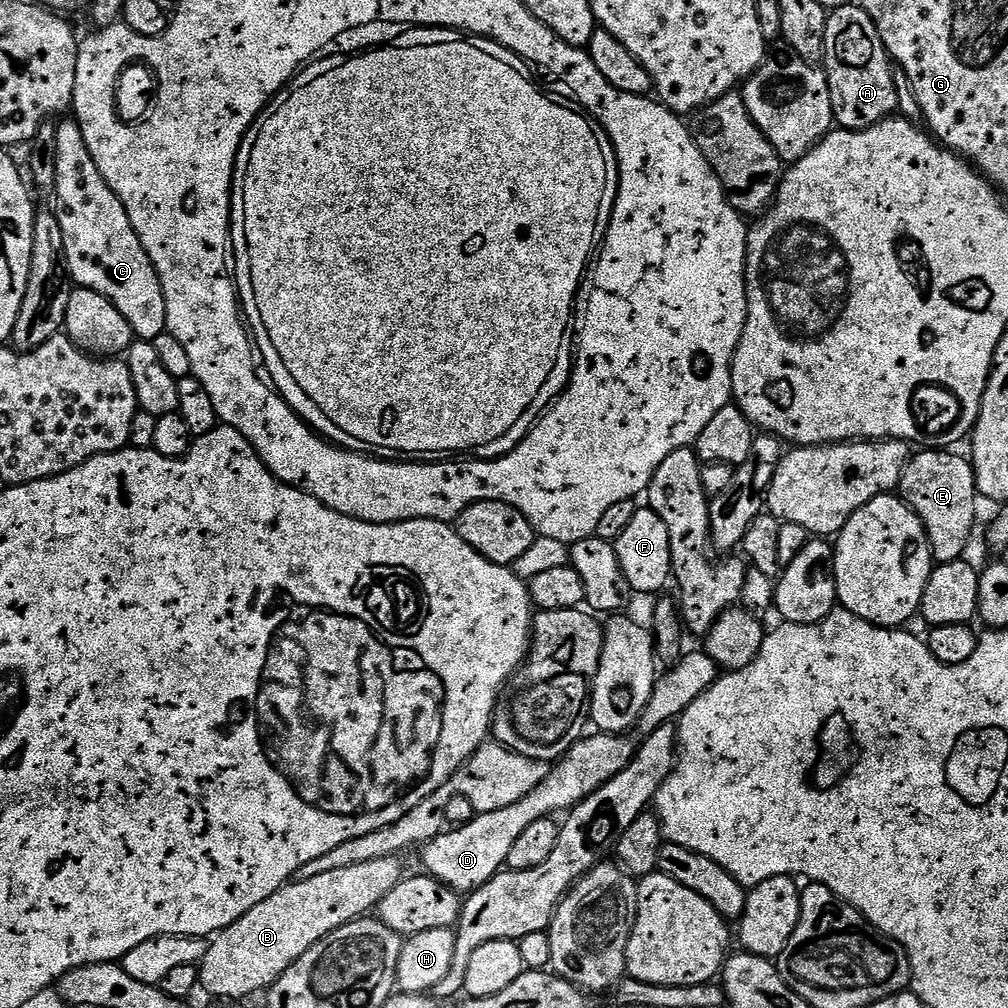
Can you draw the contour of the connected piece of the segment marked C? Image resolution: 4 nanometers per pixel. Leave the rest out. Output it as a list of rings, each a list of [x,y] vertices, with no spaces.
[[[64,119],[57,123],[57,182],[54,191],[54,198],[56,198],[54,211],[62,226],[64,253],[68,256],[68,274],[71,283],[105,296],[120,311],[122,318],[130,322],[133,333],[139,339],[154,342],[168,327],[166,298],[162,294],[158,274],[138,234],[134,234],[134,226],[130,226],[130,218],[122,202],[102,178],[98,166],[94,166],[94,158],[90,158],[90,150],[86,150],[86,138],[82,138],[79,124],[75,119]]]

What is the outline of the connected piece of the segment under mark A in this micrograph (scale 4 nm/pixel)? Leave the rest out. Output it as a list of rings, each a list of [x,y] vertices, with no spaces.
[[[849,2],[841,8],[833,8],[828,12],[826,22],[826,50],[822,61],[824,74],[830,86],[830,102],[832,103],[832,119],[841,128],[869,128],[878,122],[889,119],[897,111],[898,94],[894,86],[892,73],[894,61],[889,56],[870,14],[859,3]]]

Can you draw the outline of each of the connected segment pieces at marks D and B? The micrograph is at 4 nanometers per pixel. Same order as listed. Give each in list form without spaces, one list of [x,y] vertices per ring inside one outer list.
[[[592,734],[574,745],[565,756],[553,763],[548,776],[530,792],[522,802],[506,806],[502,810],[482,812],[472,817],[469,824],[461,824],[434,837],[423,845],[424,868],[427,875],[441,880],[461,894],[471,894],[507,865],[510,849],[518,842],[518,834],[531,824],[549,819],[552,812],[567,813],[589,796],[610,782],[632,760],[638,747],[628,734]]]
[[[393,855],[382,858],[374,858],[373,861],[361,862],[354,866],[345,866],[338,870],[329,870],[324,874],[315,875],[314,878],[309,878],[305,881],[292,880],[284,885],[283,888],[277,890],[274,894],[270,894],[270,898],[266,898],[262,902],[258,902],[258,906],[254,906],[254,910],[250,910],[246,914],[242,914],[242,918],[238,918],[232,923],[229,928],[223,932],[215,933],[214,939],[208,945],[208,953],[204,960],[198,964],[200,970],[199,987],[205,988],[212,996],[221,996],[224,1000],[240,1000],[243,996],[252,996],[255,992],[263,993],[265,990],[272,987],[272,983],[277,980],[280,975],[288,969],[292,963],[298,958],[302,958],[302,954],[306,954],[306,950],[310,950],[310,946],[317,944],[322,938],[329,936],[334,930],[338,930],[342,926],[346,926],[351,920],[358,920],[369,915],[368,912],[375,909],[382,902],[382,898],[386,898],[386,894],[390,894],[390,890],[394,890],[394,886],[398,886],[398,882],[403,880],[406,875],[406,869],[400,865],[401,857]]]

